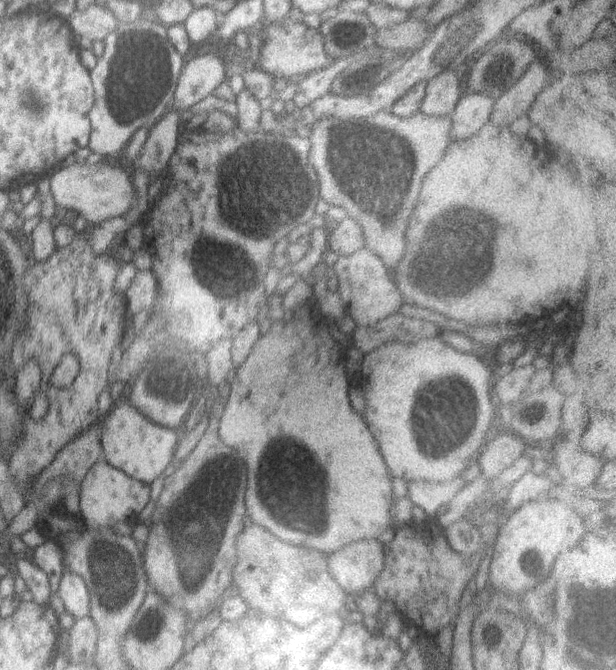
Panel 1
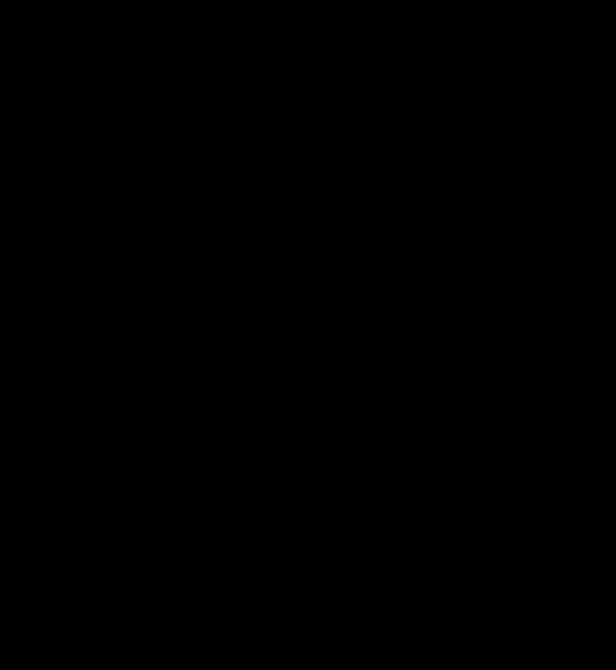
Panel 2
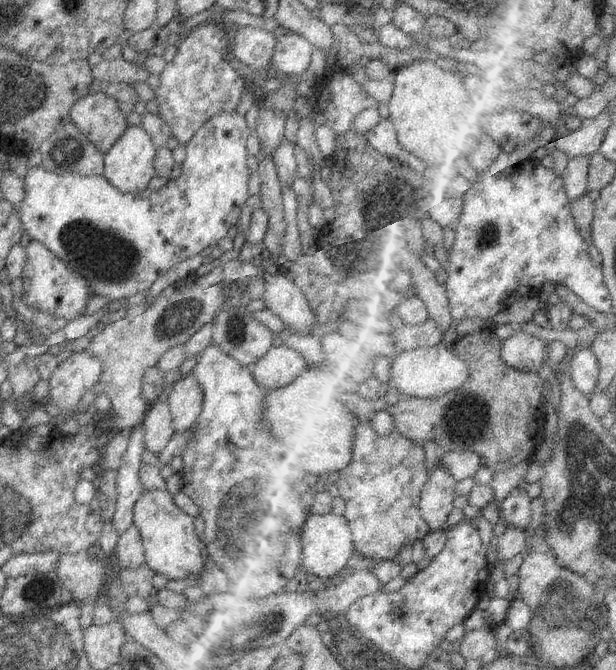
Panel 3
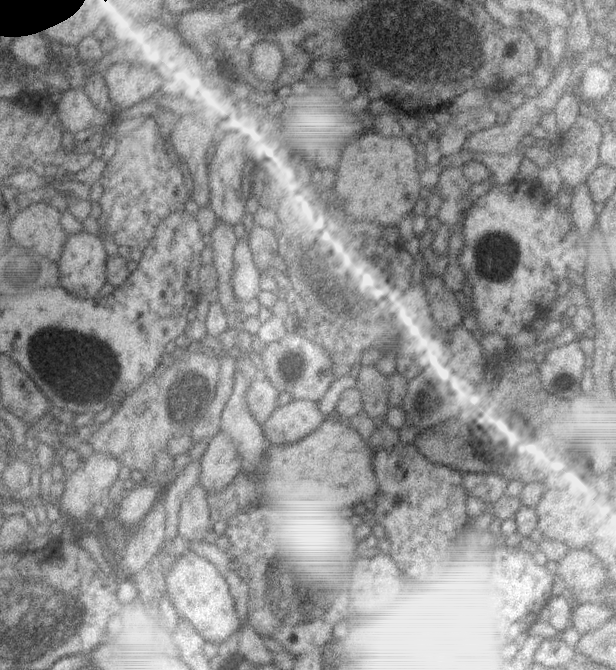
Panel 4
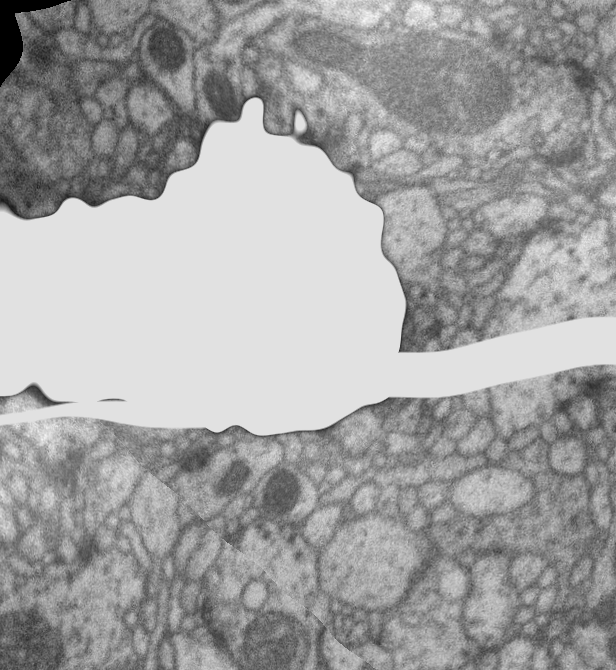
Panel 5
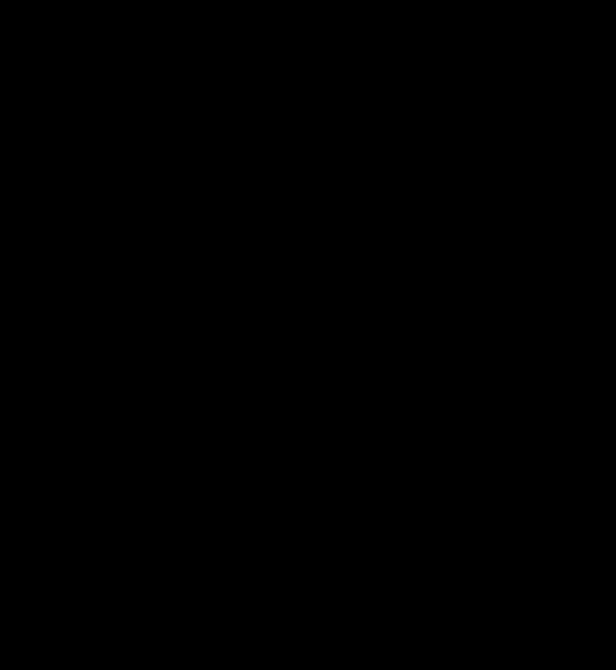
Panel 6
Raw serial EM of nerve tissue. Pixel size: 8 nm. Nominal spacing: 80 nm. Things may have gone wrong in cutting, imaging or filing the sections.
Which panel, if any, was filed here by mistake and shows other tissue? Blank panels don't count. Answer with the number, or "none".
1

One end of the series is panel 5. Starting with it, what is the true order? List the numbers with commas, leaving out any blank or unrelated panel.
5, 3, 4

